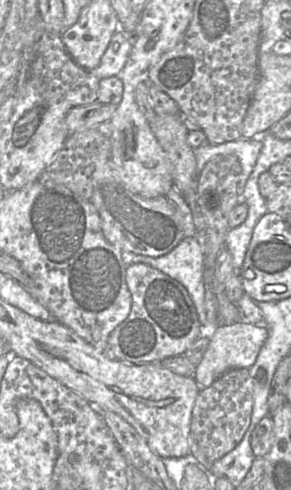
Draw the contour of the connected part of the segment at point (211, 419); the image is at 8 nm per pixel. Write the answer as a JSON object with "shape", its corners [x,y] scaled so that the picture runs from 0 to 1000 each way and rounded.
{"shape":[[[797,753],[725,788],[694,792],[677,808],[653,871],[653,924],[711,961],[832,898],[863,861],[869,796],[873,782],[856,753]]]}

